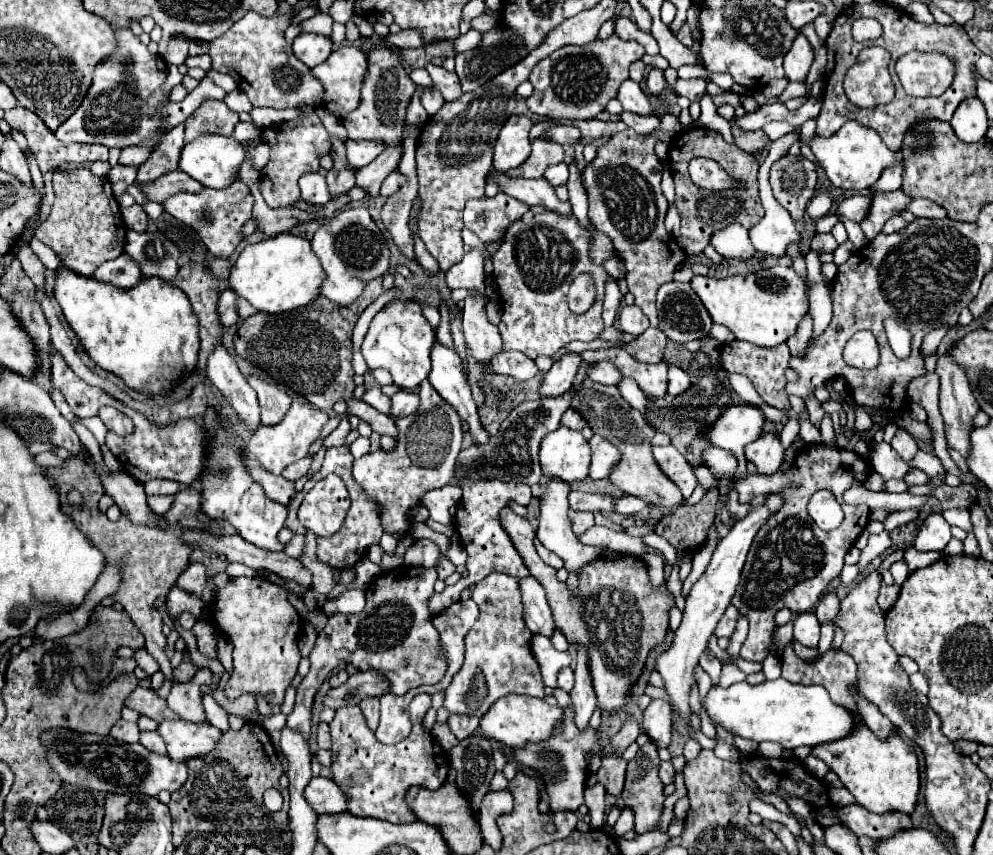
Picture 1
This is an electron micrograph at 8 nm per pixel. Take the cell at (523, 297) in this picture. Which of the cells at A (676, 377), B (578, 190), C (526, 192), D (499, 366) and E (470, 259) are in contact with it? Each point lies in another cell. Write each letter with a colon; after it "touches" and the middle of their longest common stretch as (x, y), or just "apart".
A: apart
B: touches (579, 222)
C: touches (559, 213)
D: touches (520, 352)
E: touches (499, 248)

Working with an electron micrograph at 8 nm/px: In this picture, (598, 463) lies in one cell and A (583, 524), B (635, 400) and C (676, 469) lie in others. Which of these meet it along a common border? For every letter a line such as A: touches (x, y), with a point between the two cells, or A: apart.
A: apart
B: apart
C: apart

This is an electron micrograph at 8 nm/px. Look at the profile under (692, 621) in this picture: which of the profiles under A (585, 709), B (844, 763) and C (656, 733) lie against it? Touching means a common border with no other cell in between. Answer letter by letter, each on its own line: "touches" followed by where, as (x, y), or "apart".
A: apart
B: apart
C: touches (672, 720)

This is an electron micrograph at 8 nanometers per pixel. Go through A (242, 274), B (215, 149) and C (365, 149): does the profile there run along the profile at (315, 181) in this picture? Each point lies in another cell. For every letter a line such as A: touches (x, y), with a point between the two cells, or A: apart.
A: apart
B: apart
C: apart

